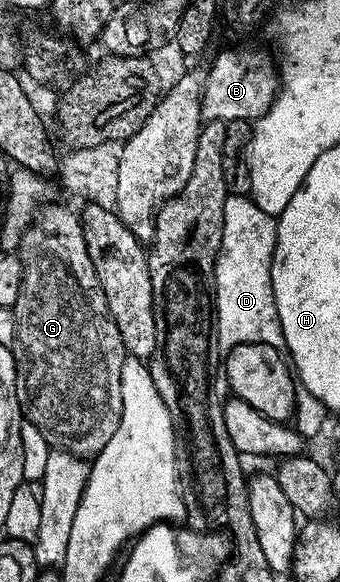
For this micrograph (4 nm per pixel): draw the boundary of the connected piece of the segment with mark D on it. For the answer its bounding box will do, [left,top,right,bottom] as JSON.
[214,194,284,352]

